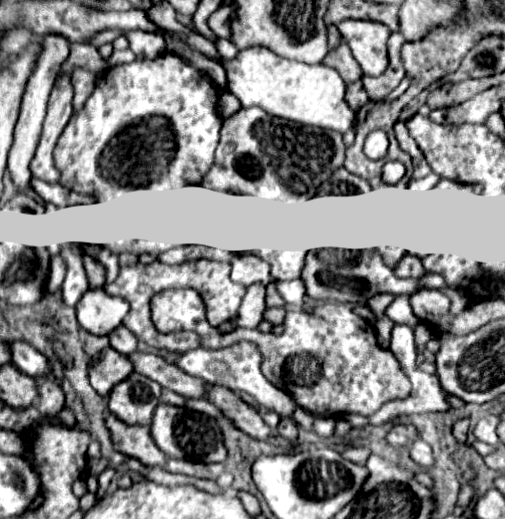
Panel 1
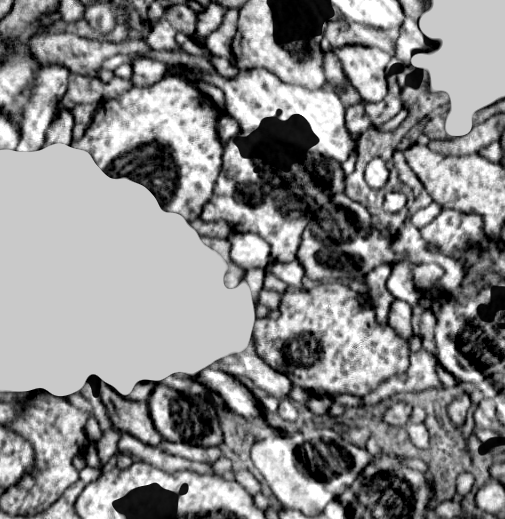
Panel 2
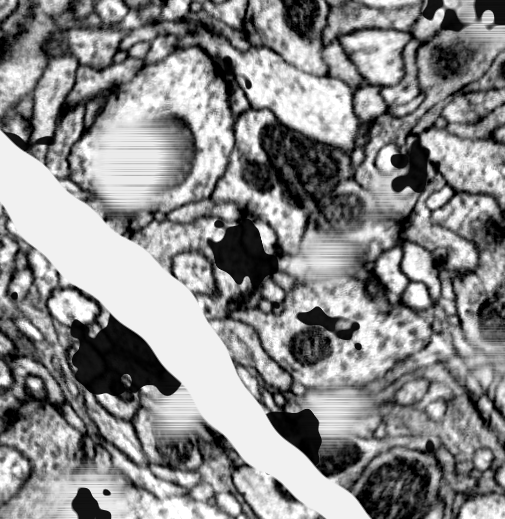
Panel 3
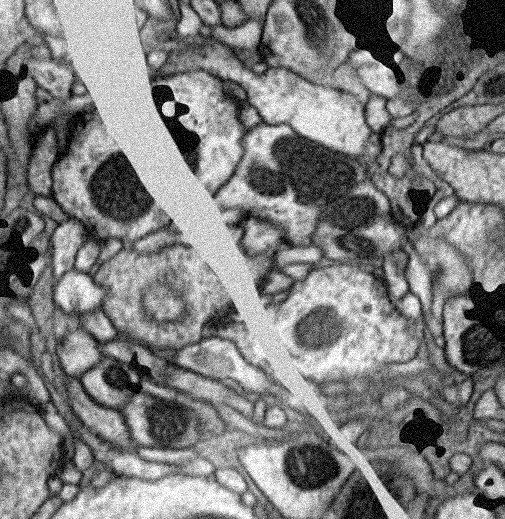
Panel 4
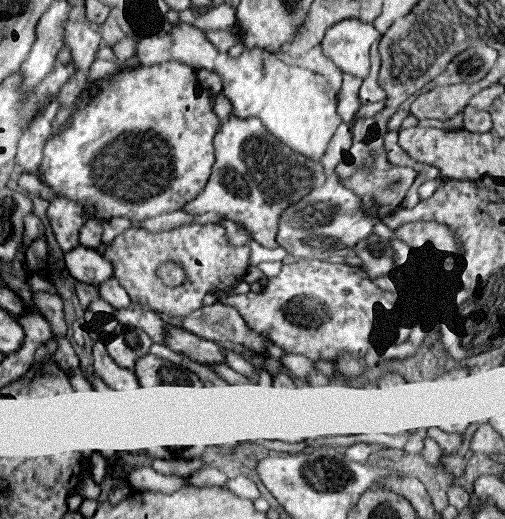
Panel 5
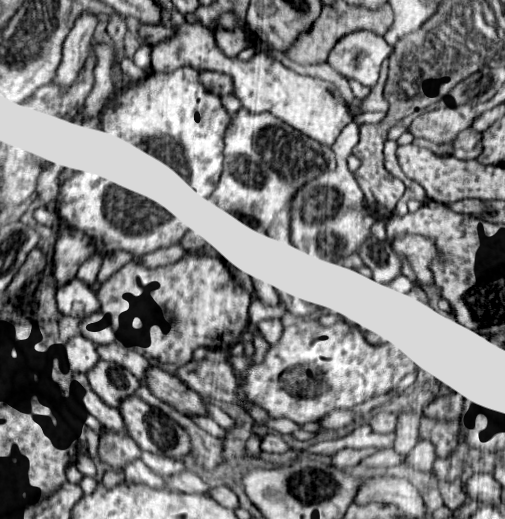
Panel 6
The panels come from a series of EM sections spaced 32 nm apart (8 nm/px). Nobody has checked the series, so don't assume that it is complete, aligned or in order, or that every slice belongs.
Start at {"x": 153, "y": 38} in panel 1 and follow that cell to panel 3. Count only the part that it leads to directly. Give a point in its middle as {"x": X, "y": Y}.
{"x": 162, "y": 46}

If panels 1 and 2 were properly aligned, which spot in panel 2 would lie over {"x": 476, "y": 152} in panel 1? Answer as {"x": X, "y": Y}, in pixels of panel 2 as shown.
{"x": 477, "y": 183}

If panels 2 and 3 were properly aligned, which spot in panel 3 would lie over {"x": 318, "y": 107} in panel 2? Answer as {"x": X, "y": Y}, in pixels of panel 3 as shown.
{"x": 325, "y": 94}

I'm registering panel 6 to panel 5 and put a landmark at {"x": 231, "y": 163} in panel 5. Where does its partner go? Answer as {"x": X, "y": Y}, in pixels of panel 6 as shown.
{"x": 245, "y": 154}

